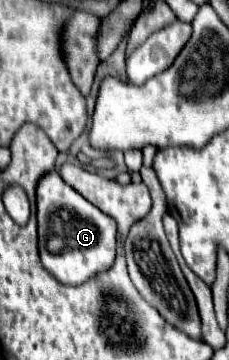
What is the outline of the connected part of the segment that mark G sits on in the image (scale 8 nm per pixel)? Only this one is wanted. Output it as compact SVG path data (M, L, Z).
M57 171L47 173L37 185L37 223L39 259L63 285L81 285L93 273L107 271L115 261L115 221L71 189Z

